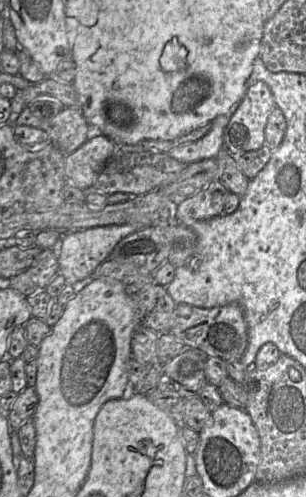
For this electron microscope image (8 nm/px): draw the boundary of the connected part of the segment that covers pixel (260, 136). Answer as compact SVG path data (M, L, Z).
M258 81L248 88L224 129L224 148L231 156L241 156L264 146L266 124L275 107L265 82Z

